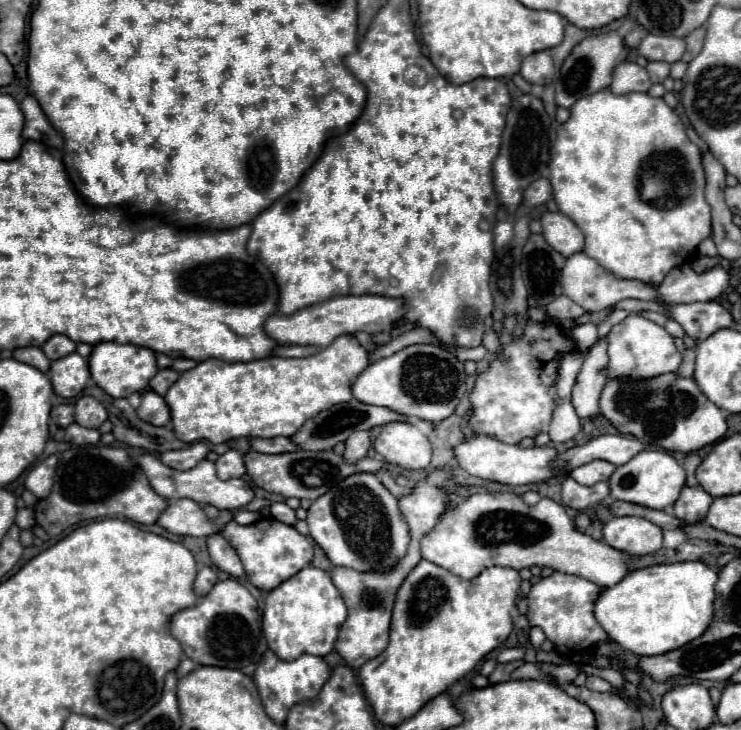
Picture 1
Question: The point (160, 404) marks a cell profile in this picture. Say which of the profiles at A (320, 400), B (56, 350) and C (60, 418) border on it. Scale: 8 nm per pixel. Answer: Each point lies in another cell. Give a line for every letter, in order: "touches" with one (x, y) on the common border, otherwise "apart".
A: touches (169, 409)
B: apart
C: apart

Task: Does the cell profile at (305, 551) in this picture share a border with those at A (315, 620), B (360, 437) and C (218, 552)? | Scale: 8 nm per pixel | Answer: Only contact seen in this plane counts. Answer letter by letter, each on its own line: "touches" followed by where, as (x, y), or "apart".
A: touches (287, 578)
B: apart
C: touches (236, 552)

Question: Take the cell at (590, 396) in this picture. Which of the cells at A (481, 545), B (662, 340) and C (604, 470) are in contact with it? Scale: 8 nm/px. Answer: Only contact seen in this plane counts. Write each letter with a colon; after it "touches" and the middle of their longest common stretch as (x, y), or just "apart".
A: apart
B: touches (608, 356)
C: apart

